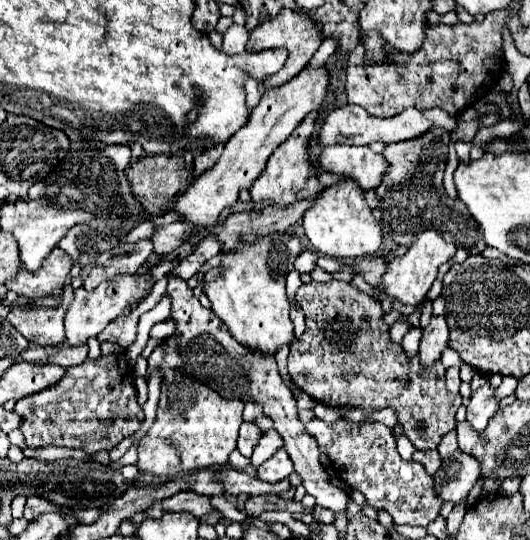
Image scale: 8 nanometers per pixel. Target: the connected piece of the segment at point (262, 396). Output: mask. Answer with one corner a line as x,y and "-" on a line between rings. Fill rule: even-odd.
171,278
167,292
173,300
171,318
177,322
177,334
167,338
163,346
155,348
155,352
149,356
149,370
155,368
181,368
189,374
193,374
197,380
213,388
215,392
223,394
225,398
243,398
245,402
257,402
263,406
263,412
273,420
275,430
285,440
285,450
291,456
295,464
295,472
301,476
301,482
311,494
317,504
333,510
333,512
347,512
349,494
339,490
329,482
329,474
325,472
323,464
319,462
319,448
315,438
311,438
303,424
297,418
297,406
293,392
283,384
275,356
255,356
253,352
247,352
243,344
239,344
229,332
227,326
207,308
199,304
199,300
193,296
193,290
187,288
187,282
181,278

